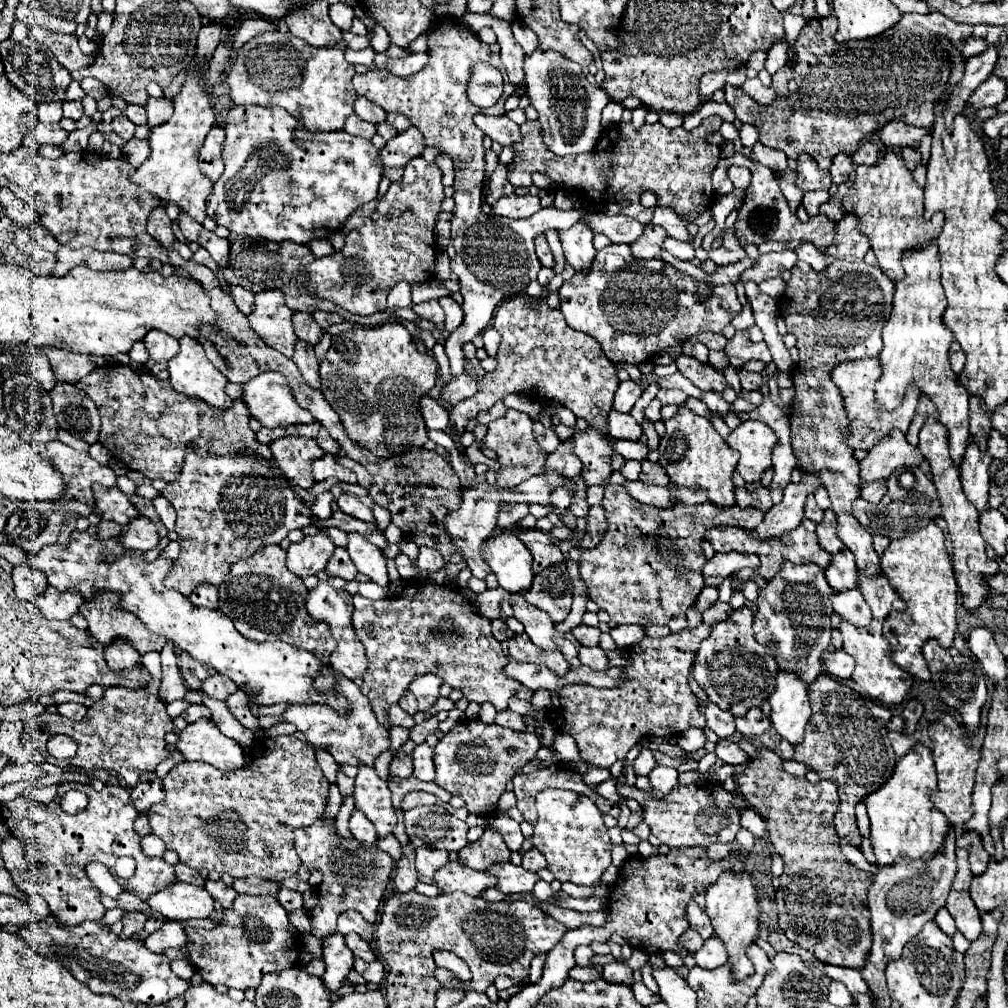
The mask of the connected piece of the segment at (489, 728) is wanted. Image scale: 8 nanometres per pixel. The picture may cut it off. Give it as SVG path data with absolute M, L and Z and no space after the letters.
M462 720L458 722L448 734L440 738L440 742L434 746L434 764L436 764L436 784L444 790L448 790L454 796L464 798L466 808L470 812L476 812L480 816L488 816L498 806L498 798L506 790L506 782L512 780L518 768L522 768L526 762L534 760L536 752L540 748L540 738L534 732L514 732L508 728L502 728L498 724L484 724L480 720Z

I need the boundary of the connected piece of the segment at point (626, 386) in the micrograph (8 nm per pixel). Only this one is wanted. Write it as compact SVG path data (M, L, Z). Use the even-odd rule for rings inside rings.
M628 380L628 382L620 382L618 390L616 390L616 396L614 396L614 410L616 412L630 412L634 402L640 398L642 394L642 388L640 384Z

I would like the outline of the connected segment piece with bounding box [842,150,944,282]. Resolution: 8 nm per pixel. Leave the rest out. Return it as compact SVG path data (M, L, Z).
M888 150L876 166L856 168L856 180L852 184L852 190L842 202L844 210L858 218L860 232L870 240L870 246L878 258L878 268L892 282L898 282L904 276L902 254L906 250L920 250L922 246L932 242L942 230L944 216L934 214L932 222L926 220L922 202L924 202L922 188L914 182L912 172L904 170L900 154L892 150Z

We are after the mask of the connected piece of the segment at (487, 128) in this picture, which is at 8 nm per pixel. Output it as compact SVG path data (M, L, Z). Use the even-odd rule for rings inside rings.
M476 114L474 124L494 142L502 146L512 146L522 140L518 124L514 124L506 114L504 116L486 116L486 114Z

